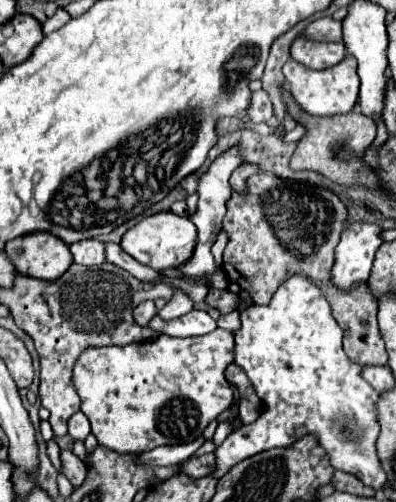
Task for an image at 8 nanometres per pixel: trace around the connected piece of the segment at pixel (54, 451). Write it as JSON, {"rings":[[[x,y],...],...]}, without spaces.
{"rings":[[[54,440],[47,442],[47,454],[52,465],[57,469],[59,473],[61,473],[62,464],[60,460],[60,448]]]}

